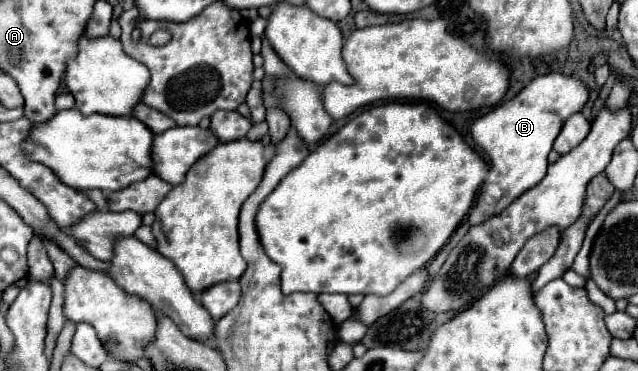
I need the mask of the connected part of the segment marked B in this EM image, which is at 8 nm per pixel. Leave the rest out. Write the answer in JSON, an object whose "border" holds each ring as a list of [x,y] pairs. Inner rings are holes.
{"border":[[[547,73],[535,77],[517,97],[497,105],[487,115],[475,119],[471,125],[471,137],[475,145],[489,157],[491,169],[479,191],[479,197],[469,213],[469,223],[477,225],[491,215],[501,213],[521,193],[537,185],[547,173],[547,155],[553,149],[553,141],[569,115],[583,109],[589,91],[583,81],[561,73]]]}

